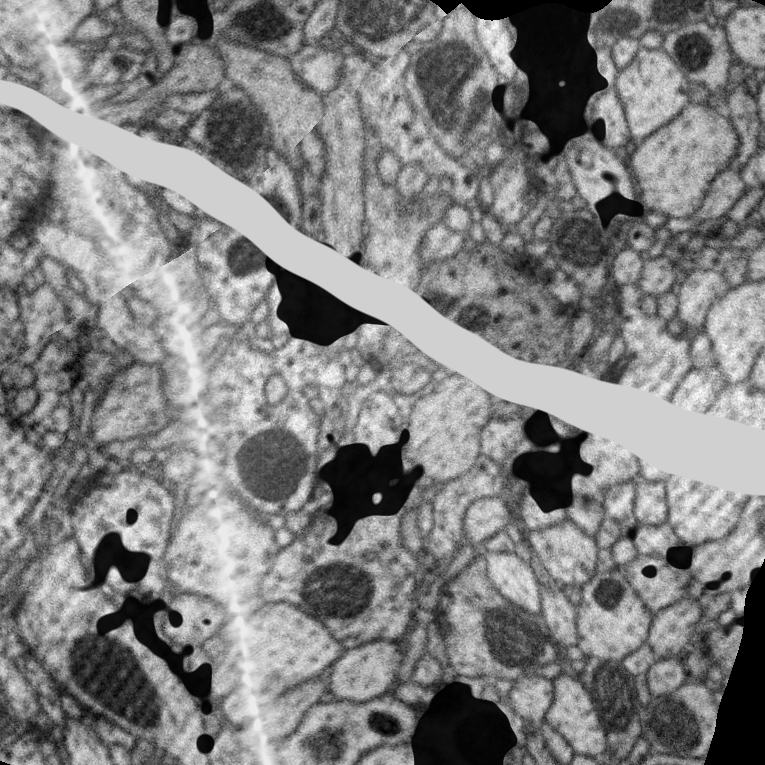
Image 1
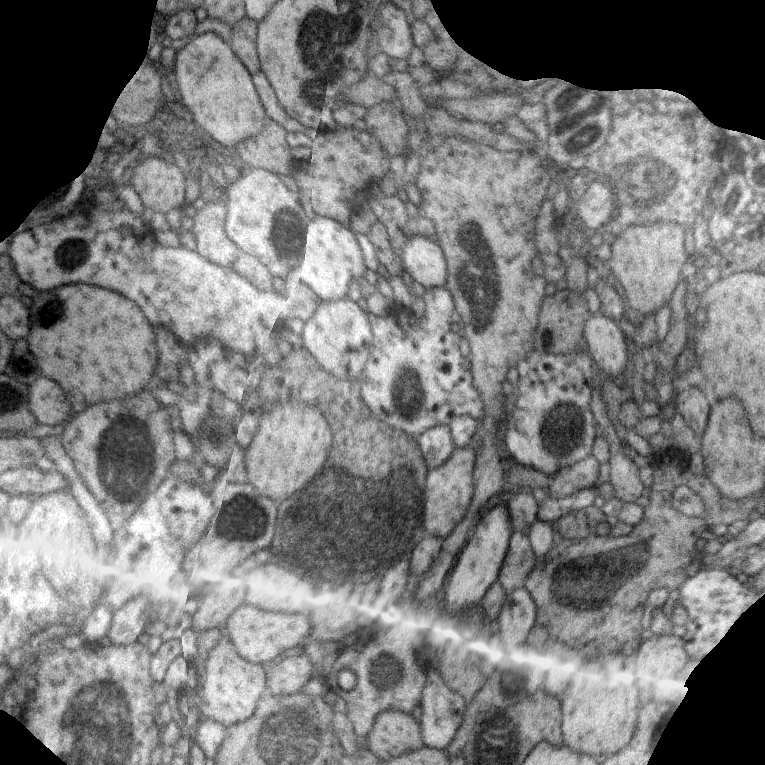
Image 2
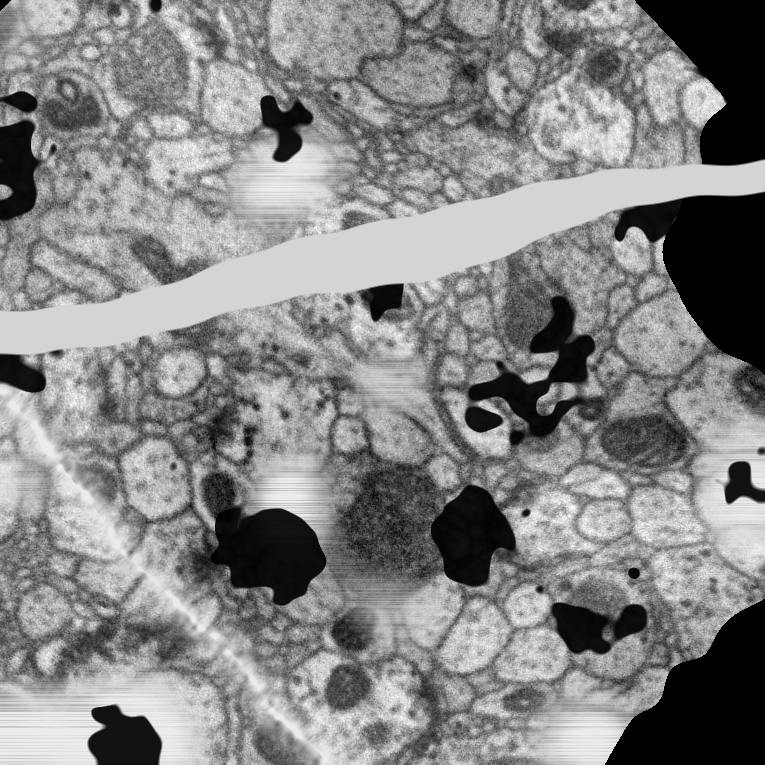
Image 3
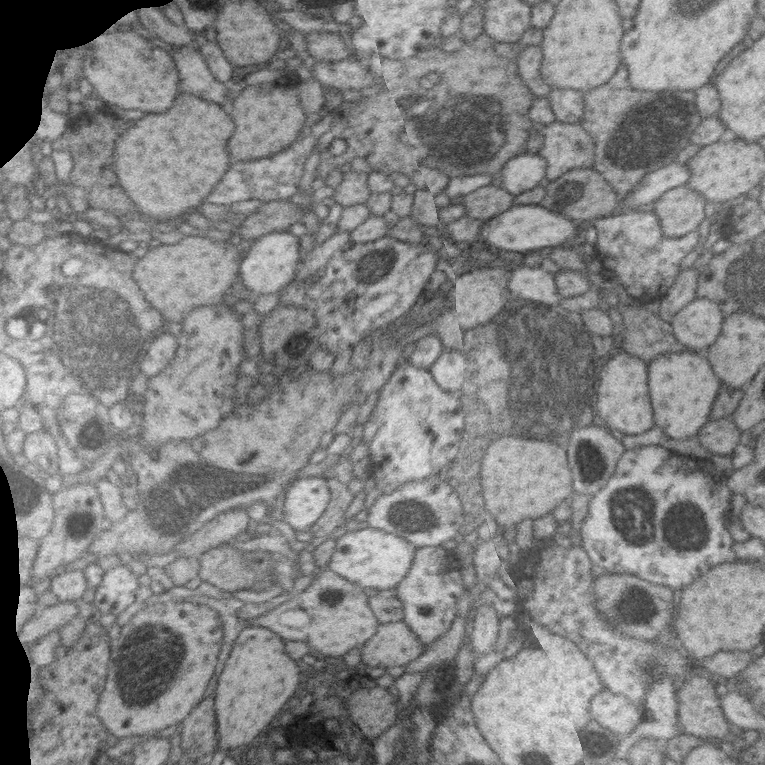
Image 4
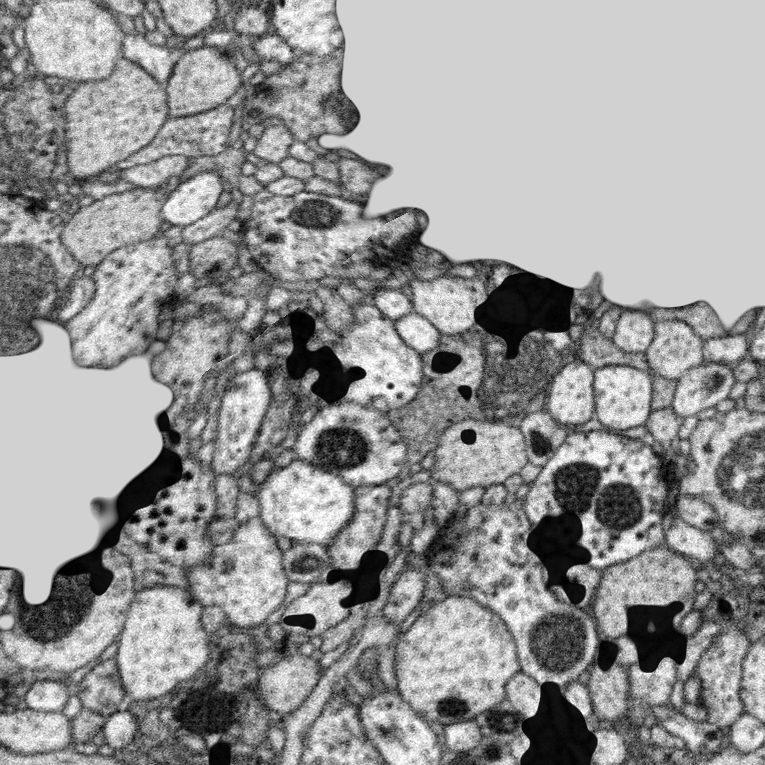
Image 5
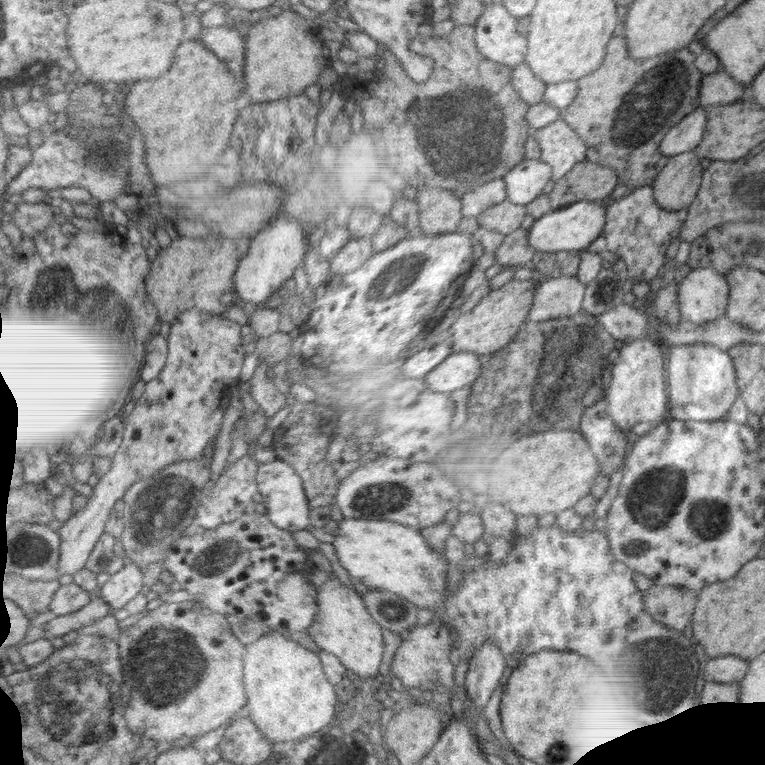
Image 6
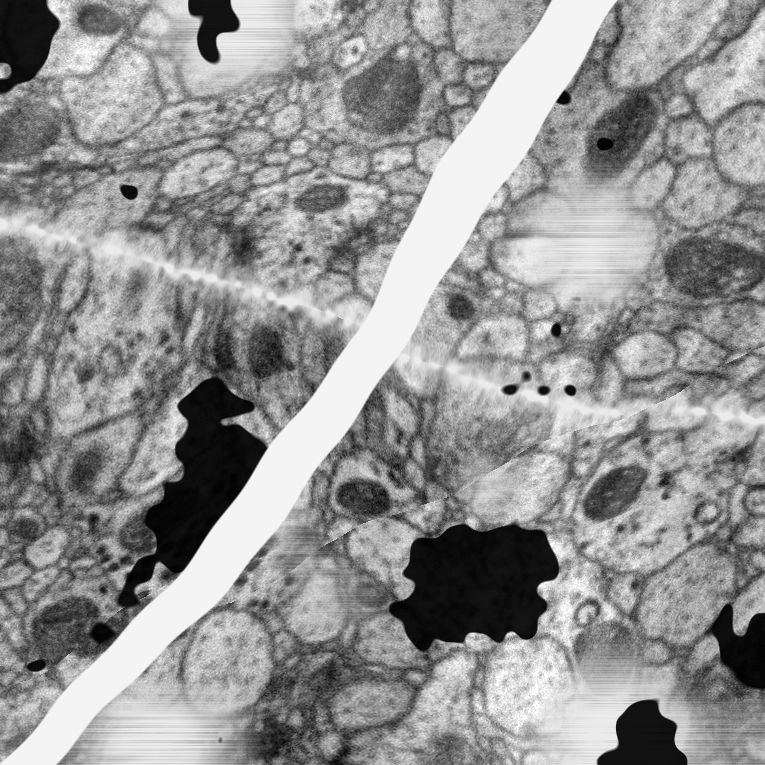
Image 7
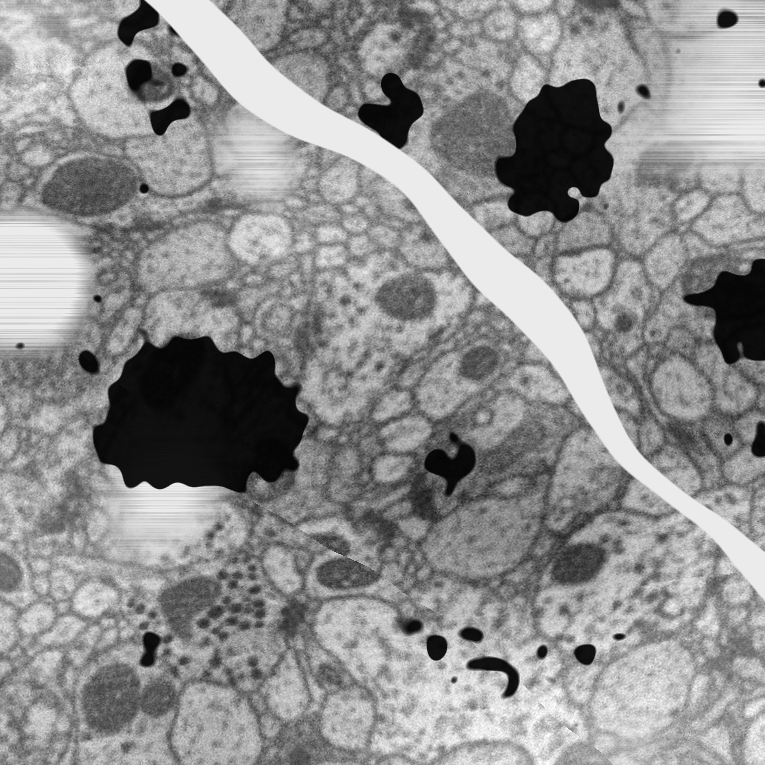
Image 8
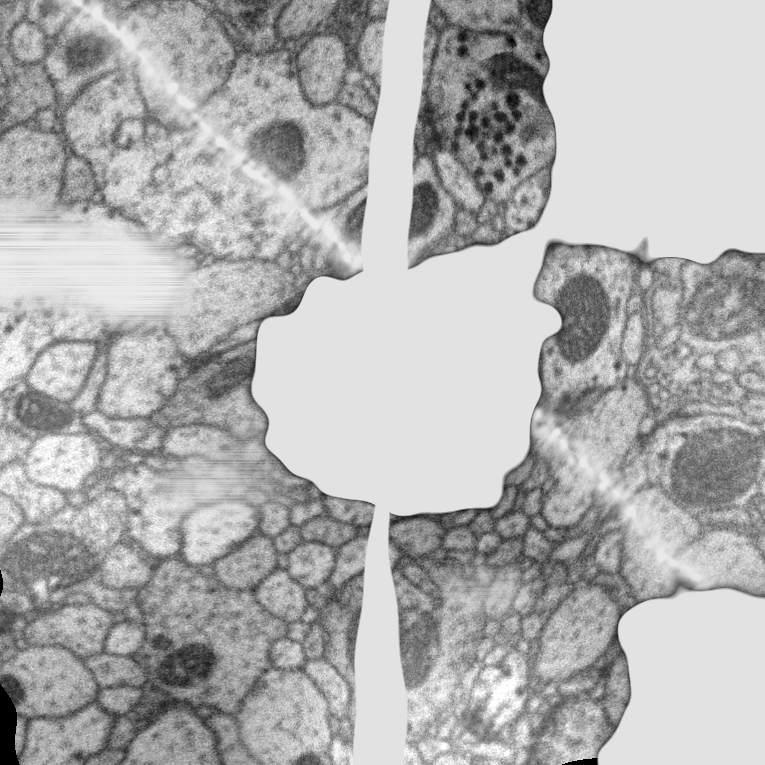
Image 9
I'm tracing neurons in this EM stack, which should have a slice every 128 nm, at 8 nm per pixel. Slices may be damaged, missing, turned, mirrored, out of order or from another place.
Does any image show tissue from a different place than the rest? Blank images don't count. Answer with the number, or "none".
1

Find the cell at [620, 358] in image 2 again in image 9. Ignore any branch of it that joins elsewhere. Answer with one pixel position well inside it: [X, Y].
[567, 495]

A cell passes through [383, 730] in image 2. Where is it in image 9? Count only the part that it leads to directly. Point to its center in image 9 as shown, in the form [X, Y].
[125, 569]

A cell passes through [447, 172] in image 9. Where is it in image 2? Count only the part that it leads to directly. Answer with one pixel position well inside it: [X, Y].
[424, 263]

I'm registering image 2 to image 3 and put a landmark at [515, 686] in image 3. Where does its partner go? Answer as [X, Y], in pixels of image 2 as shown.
[203, 685]

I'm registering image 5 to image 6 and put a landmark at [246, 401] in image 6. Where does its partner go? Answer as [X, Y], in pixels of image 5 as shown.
[200, 309]

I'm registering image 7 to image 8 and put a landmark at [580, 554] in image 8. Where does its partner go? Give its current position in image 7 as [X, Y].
[615, 479]

